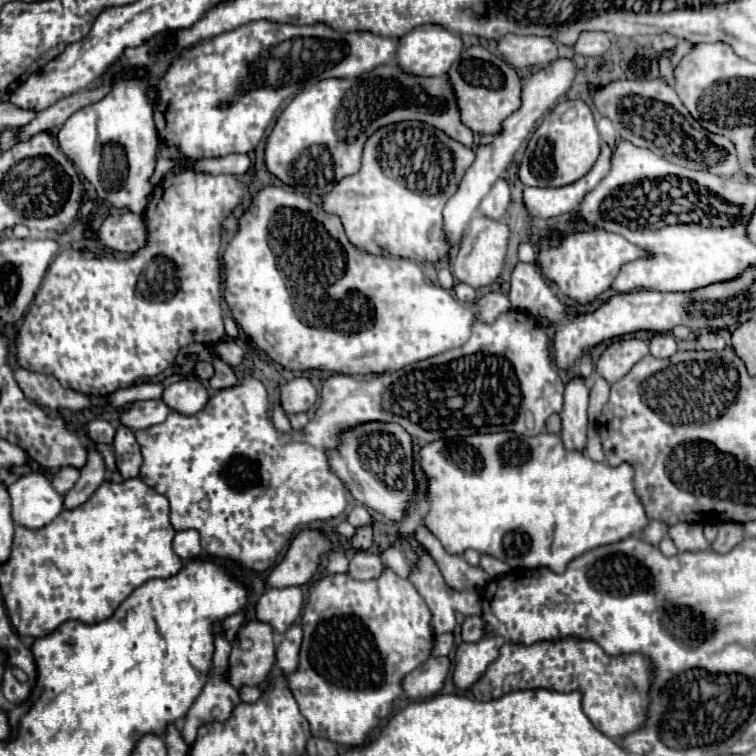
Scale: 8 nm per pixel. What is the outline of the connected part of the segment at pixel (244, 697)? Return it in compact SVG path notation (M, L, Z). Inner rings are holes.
M245 685L245 687L239 689L239 697L241 697L241 701L245 701L245 703L255 703L255 701L259 699L259 695L261 695L261 689L259 689L259 687Z

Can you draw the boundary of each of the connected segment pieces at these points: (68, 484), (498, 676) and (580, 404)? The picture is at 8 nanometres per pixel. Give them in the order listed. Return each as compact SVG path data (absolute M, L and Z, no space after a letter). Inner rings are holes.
M63 467L61 471L55 473L55 477L53 477L53 487L55 487L61 495L65 495L65 493L75 485L77 479L79 479L79 469Z
M563 637L561 641L537 641L533 645L523 643L505 643L499 649L499 657L485 669L483 677L473 683L471 691L475 699L489 701L497 699L505 693L517 691L517 689L553 689L553 691L581 691L583 693L583 711L591 719L591 723L603 731L605 735L621 741L625 735L639 731L647 721L647 707L649 701L645 701L645 677L649 677L649 665L651 661L641 653L631 655L607 655L601 645L589 639L579 637Z
M573 377L565 385L565 401L561 409L561 439L565 449L583 449L587 443L587 403L589 387L585 377Z

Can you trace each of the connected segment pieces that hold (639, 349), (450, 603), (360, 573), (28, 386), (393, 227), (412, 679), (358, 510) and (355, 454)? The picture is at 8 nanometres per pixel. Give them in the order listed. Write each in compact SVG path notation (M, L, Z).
M621 339L613 341L599 357L599 375L609 383L623 379L631 367L649 353L649 347L643 339Z
M409 535L409 539L411 539L413 549L415 549L415 551L419 553L419 557L421 557L421 563L419 563L419 567L415 567L415 571L413 571L413 575L409 577L409 581L415 585L415 589L417 589L419 595L425 599L427 607L429 607L431 613L433 613L433 621L431 621L433 631L435 631L437 635L441 635L441 633L451 633L451 631L455 629L455 611L459 611L459 613L463 613L463 615L481 615L481 603L473 603L473 591L453 591L453 589L449 589L447 583L445 583L443 577L441 577L441 571L437 569L435 561L427 555L427 551L425 551L411 535Z
M357 551L349 563L349 575L353 579L377 579L387 569L379 553Z
M15 369L15 379L23 389L25 397L33 403L49 409L85 409L89 407L89 397L73 389L65 389L53 375L39 375L27 369Z
M403 121L381 127L373 133L363 151L363 165L357 175L341 179L331 193L323 197L323 209L341 217L347 237L353 245L367 253L389 253L393 257L407 257L413 261L441 261L451 253L451 243L445 239L443 229L443 207L447 199L457 191L467 167L473 163L475 153L471 147L453 141L439 129L419 121Z
M429 657L427 663L419 665L413 673L403 679L405 695L411 699L433 697L441 691L451 669L449 657Z
M353 507L353 511L349 513L347 519L353 527L371 527L375 523L375 519L369 515L367 507Z
M367 423L345 433L337 451L329 453L333 473L351 489L353 497L375 509L389 521L401 521L417 489L413 473L413 441L411 435L397 423Z

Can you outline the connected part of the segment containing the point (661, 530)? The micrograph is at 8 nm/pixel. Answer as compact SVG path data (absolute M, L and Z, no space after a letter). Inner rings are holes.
M651 521L651 523L643 529L641 537L643 537L645 541L649 541L653 547L657 547L657 545L661 543L661 539L667 535L667 531L669 531L669 527L667 527L665 523L661 523L661 521Z

